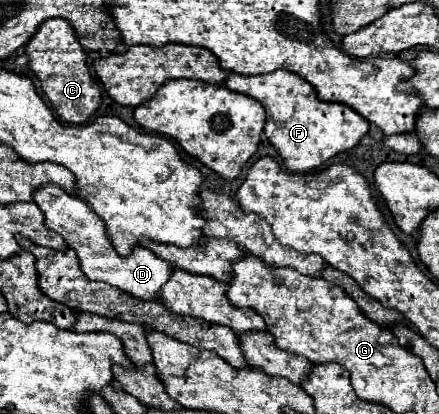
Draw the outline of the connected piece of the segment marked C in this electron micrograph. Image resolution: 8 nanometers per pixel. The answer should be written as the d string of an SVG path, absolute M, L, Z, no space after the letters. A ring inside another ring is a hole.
M62 18L44 20L38 26L34 38L28 40L28 44L24 46L24 54L30 58L28 66L42 82L42 92L48 96L60 120L68 124L88 122L92 114L98 110L102 96L98 84L94 84L94 78L90 76L90 70L86 66L86 52L76 40L72 26Z

